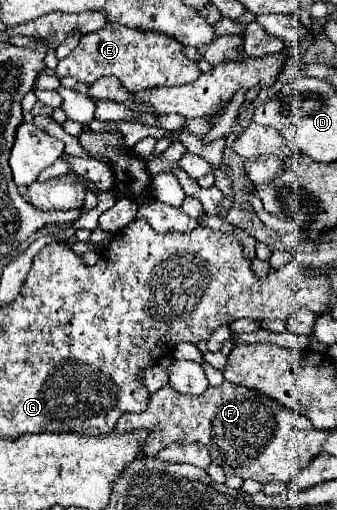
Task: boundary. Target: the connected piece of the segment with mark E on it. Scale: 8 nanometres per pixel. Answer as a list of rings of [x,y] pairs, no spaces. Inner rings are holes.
[[[106,24],[98,32],[84,34],[74,52],[60,60],[54,72],[56,78],[72,76],[78,82],[86,84],[92,84],[102,76],[116,76],[128,92],[140,92],[154,86],[188,84],[196,80],[198,74],[200,70],[196,62],[182,54],[180,42],[176,42],[174,38],[158,32],[138,32],[122,24]]]

